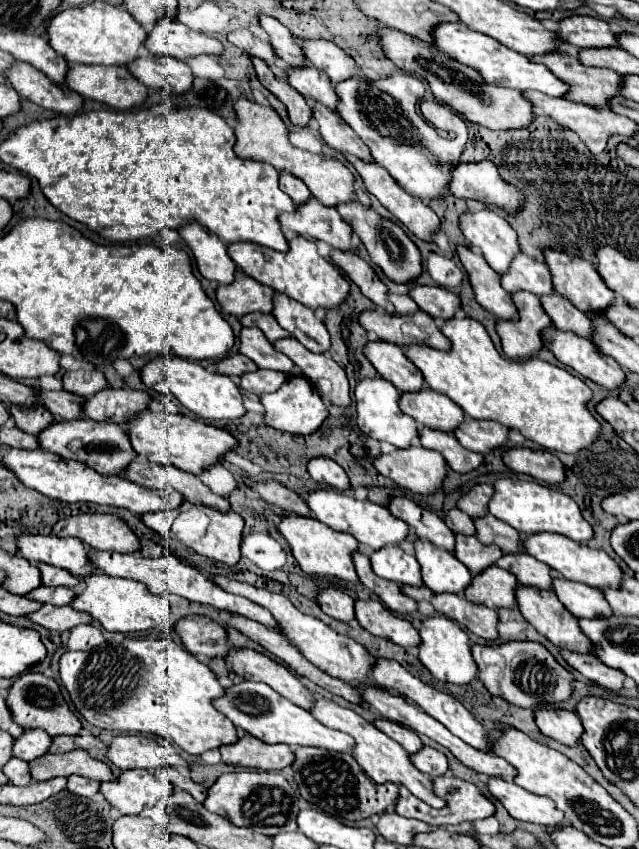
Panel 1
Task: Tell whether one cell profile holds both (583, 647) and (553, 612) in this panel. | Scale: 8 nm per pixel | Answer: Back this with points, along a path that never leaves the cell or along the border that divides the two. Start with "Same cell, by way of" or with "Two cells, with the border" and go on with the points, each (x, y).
Same cell, by way of (562, 633)

